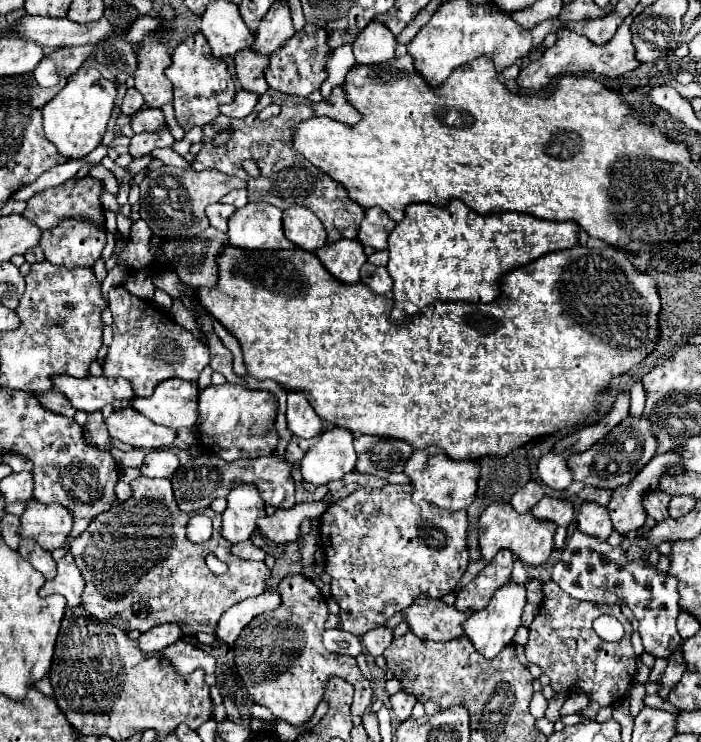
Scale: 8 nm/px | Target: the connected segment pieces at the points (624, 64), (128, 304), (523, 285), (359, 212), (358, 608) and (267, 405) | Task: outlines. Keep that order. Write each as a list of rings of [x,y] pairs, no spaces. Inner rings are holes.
[[[630,19],[624,21],[624,25],[616,31],[616,35],[612,37],[610,43],[606,43],[604,47],[594,45],[592,41],[588,41],[586,37],[570,31],[570,29],[562,29],[558,35],[558,43],[550,49],[544,49],[544,57],[540,61],[532,61],[528,65],[522,67],[520,75],[518,75],[518,87],[524,91],[538,91],[544,89],[546,85],[550,85],[556,77],[560,75],[604,75],[604,77],[620,77],[636,67],[640,67],[640,63],[634,59],[634,47],[632,47],[632,33],[630,33]]]
[[[124,287],[110,289],[108,309],[112,311],[112,317],[114,317],[114,323],[112,323],[114,339],[102,363],[102,373],[106,377],[128,379],[132,383],[132,389],[136,391],[136,397],[152,395],[154,387],[160,381],[166,381],[172,377],[198,381],[200,371],[210,361],[208,347],[202,341],[198,341],[190,331],[180,327],[170,317],[170,313],[156,309],[152,301],[144,301],[130,295]]]
[[[232,245],[224,249],[224,255],[220,255],[220,279],[214,289],[196,289],[198,301],[206,311],[210,311],[242,345],[244,361],[248,375],[264,381],[272,379],[280,383],[286,391],[300,391],[310,397],[310,405],[318,413],[320,419],[344,427],[352,433],[366,433],[366,435],[380,435],[380,437],[394,437],[404,439],[414,449],[424,449],[428,445],[440,447],[450,459],[462,459],[462,461],[476,461],[482,457],[506,457],[510,451],[540,439],[556,435],[562,429],[582,425],[586,423],[596,411],[598,401],[596,393],[604,391],[612,377],[618,377],[644,361],[656,347],[660,337],[660,295],[656,287],[656,279],[640,273],[626,251],[608,247],[608,249],[590,249],[576,245],[566,251],[556,251],[542,255],[540,259],[528,263],[526,267],[520,267],[516,271],[510,271],[504,275],[506,285],[502,285],[502,299],[496,299],[492,303],[432,303],[422,308],[411,316],[410,325],[400,325],[396,319],[392,319],[393,300],[384,295],[372,293],[370,287],[364,283],[346,285],[340,283],[336,277],[332,277],[320,259],[314,253],[292,249],[292,251],[242,251]]]
[[[336,85],[332,89],[330,97],[320,103],[310,103],[308,99],[296,99],[292,95],[280,95],[278,91],[268,89],[260,97],[256,109],[248,117],[232,119],[232,117],[218,115],[218,119],[204,125],[204,149],[194,157],[192,169],[196,169],[196,171],[218,169],[226,175],[244,179],[248,183],[248,201],[250,203],[268,203],[278,209],[288,209],[292,205],[308,207],[322,221],[322,225],[328,233],[328,243],[334,243],[338,239],[356,239],[360,221],[364,217],[364,207],[354,203],[340,183],[336,183],[326,173],[322,175],[322,171],[318,167],[314,167],[308,159],[304,159],[302,155],[296,155],[296,151],[292,151],[292,137],[296,133],[296,127],[302,121],[312,119],[312,117],[328,117],[328,119],[334,119],[340,123],[350,123],[350,125],[360,121],[360,113],[348,103],[342,85]],[[270,103],[278,103],[282,107],[282,113],[274,119],[260,121],[258,113]],[[226,127],[230,127],[228,141],[220,147],[212,145],[212,137],[218,131],[224,131]],[[246,159],[256,161],[256,165],[260,167],[258,179],[246,177],[246,173],[242,169],[242,161],[246,161]]]
[[[386,485],[382,489],[358,489],[354,493],[350,493],[346,499],[330,505],[326,509],[326,513],[320,517],[320,545],[322,545],[322,551],[324,551],[324,557],[326,557],[326,573],[330,575],[332,579],[332,599],[340,605],[340,625],[338,629],[342,631],[348,631],[356,637],[362,637],[366,631],[370,629],[376,629],[380,625],[384,625],[386,619],[390,619],[394,613],[402,611],[404,607],[408,607],[408,603],[412,603],[412,599],[416,599],[418,595],[426,593],[428,597],[432,599],[440,599],[444,597],[448,591],[452,591],[458,581],[462,579],[466,567],[468,567],[468,549],[466,549],[466,529],[468,529],[468,519],[466,519],[466,511],[442,511],[438,509],[436,505],[432,503],[426,503],[426,501],[420,501],[420,503],[414,503],[410,501],[410,485]]]
[[[232,383],[210,385],[206,389],[200,389],[196,421],[200,445],[226,461],[272,455],[272,451],[278,445],[278,433],[274,429],[276,413],[278,401],[270,391],[248,391]]]

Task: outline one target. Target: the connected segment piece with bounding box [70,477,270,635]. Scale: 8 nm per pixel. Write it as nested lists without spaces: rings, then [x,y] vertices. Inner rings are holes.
[[[138,477],[130,481],[132,487],[132,497],[118,507],[112,507],[110,511],[98,515],[88,529],[72,539],[70,543],[70,553],[76,559],[76,565],[86,581],[84,593],[82,593],[82,607],[98,617],[100,621],[114,623],[122,631],[148,631],[154,625],[160,623],[176,623],[186,631],[186,635],[194,633],[212,633],[216,629],[216,621],[220,615],[230,609],[232,605],[256,597],[264,591],[264,583],[268,579],[270,569],[262,561],[242,561],[230,553],[228,541],[220,535],[220,515],[214,513],[210,507],[198,511],[204,513],[212,519],[214,523],[214,533],[206,543],[190,543],[186,537],[186,523],[188,517],[194,513],[182,513],[174,501],[174,491],[170,479],[148,479],[148,477]],[[208,553],[214,553],[220,561],[228,565],[226,575],[214,575],[208,571],[204,559]]]

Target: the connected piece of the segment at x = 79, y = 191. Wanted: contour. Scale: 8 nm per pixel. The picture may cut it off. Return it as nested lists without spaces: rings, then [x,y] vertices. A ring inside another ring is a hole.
[[[86,175],[86,177],[76,177],[76,179],[70,179],[66,181],[64,185],[60,187],[52,187],[52,189],[44,189],[36,195],[32,195],[28,201],[26,201],[26,209],[24,209],[24,217],[28,221],[32,221],[36,227],[40,227],[42,231],[46,229],[52,229],[58,225],[58,221],[62,219],[76,219],[76,221],[92,221],[96,223],[98,227],[102,227],[104,231],[107,231],[106,227],[106,209],[102,207],[102,201],[100,201],[101,190],[105,185],[102,181]]]

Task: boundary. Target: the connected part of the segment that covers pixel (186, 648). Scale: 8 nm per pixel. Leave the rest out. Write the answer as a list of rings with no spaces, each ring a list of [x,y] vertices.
[[[178,641],[176,645],[166,647],[166,651],[160,653],[160,661],[168,661],[168,665],[174,667],[178,675],[188,675],[194,669],[204,669],[206,675],[212,675],[216,669],[216,661],[212,655],[204,653],[202,649],[194,647],[188,641]]]

